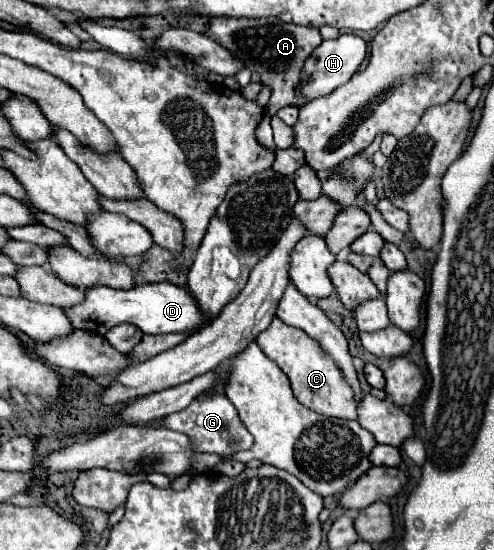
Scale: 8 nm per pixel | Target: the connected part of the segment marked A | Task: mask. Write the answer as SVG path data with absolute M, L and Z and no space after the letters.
M211 18L209 26L211 38L215 38L221 46L231 50L245 66L251 66L253 70L259 72L261 84L271 86L273 94L271 100L265 108L267 116L275 116L277 110L285 106L303 106L303 100L295 96L295 88L299 86L299 76L303 62L307 56L317 48L323 40L317 28L311 26L295 26L295 24L285 24L279 18Z

